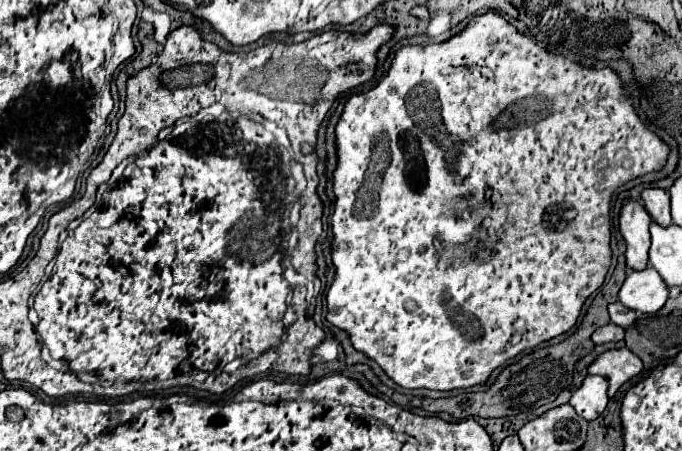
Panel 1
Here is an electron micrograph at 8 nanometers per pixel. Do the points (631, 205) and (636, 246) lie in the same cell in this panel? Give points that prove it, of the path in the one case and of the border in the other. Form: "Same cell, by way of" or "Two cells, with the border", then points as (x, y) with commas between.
Same cell, by way of (637, 207)

